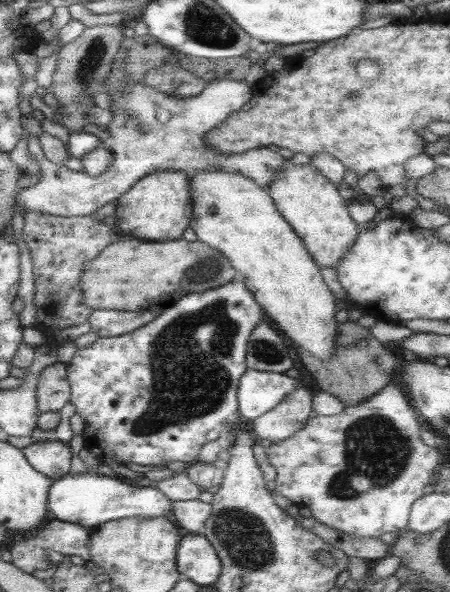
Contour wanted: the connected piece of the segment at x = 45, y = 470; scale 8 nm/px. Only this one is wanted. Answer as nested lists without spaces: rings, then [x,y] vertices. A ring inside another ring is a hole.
[[[51,438],[20,449],[27,463],[46,478],[55,480],[67,474],[71,451],[66,442]]]

